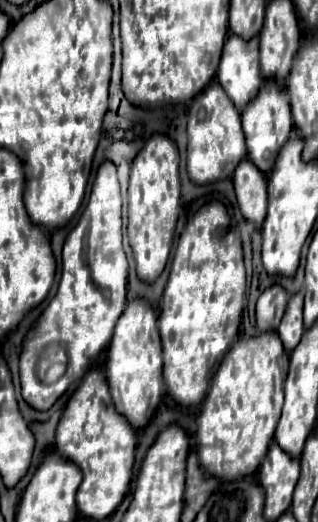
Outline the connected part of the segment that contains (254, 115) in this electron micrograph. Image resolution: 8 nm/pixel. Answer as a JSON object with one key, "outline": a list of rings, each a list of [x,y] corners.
{"outline":[[[266,81],[256,95],[254,101],[250,101],[242,113],[242,129],[246,137],[246,147],[248,147],[248,159],[264,173],[268,175],[270,169],[274,169],[274,161],[290,139],[292,133],[292,113],[290,113],[290,103],[288,103],[288,93],[286,89],[278,87],[274,81]]]}

